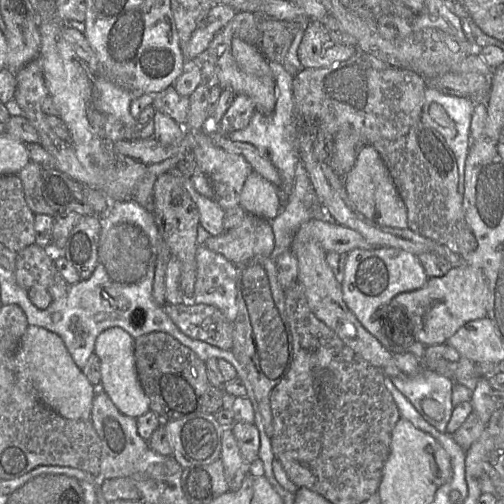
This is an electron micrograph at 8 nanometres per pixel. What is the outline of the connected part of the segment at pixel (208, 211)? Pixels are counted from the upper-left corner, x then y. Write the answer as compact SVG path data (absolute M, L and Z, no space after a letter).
M174 171L179 176L184 188L190 195L199 211L199 224L211 235L218 236L225 232L223 226L224 210L213 200L199 194L191 179L185 179L183 175Z

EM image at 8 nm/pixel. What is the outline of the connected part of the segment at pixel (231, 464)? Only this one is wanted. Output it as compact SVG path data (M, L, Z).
M231 427L223 429L220 459L229 491L238 491L244 478L249 474L250 464L243 458Z

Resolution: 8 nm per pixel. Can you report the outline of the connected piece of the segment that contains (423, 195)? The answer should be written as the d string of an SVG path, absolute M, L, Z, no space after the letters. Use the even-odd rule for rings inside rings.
M420 122L405 136L395 140L378 140L372 146L389 169L406 205L408 228L447 246L458 255L474 251L477 240L466 222L463 196L458 192L457 160L443 136Z

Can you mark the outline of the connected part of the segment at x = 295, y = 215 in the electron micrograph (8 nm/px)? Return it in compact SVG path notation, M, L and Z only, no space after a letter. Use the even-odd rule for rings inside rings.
M299 160L288 202L271 221L275 239L274 249L269 256L271 259L276 261L282 252L291 248L293 235L301 224L313 218L312 208L317 208L318 205L319 199L304 165Z

